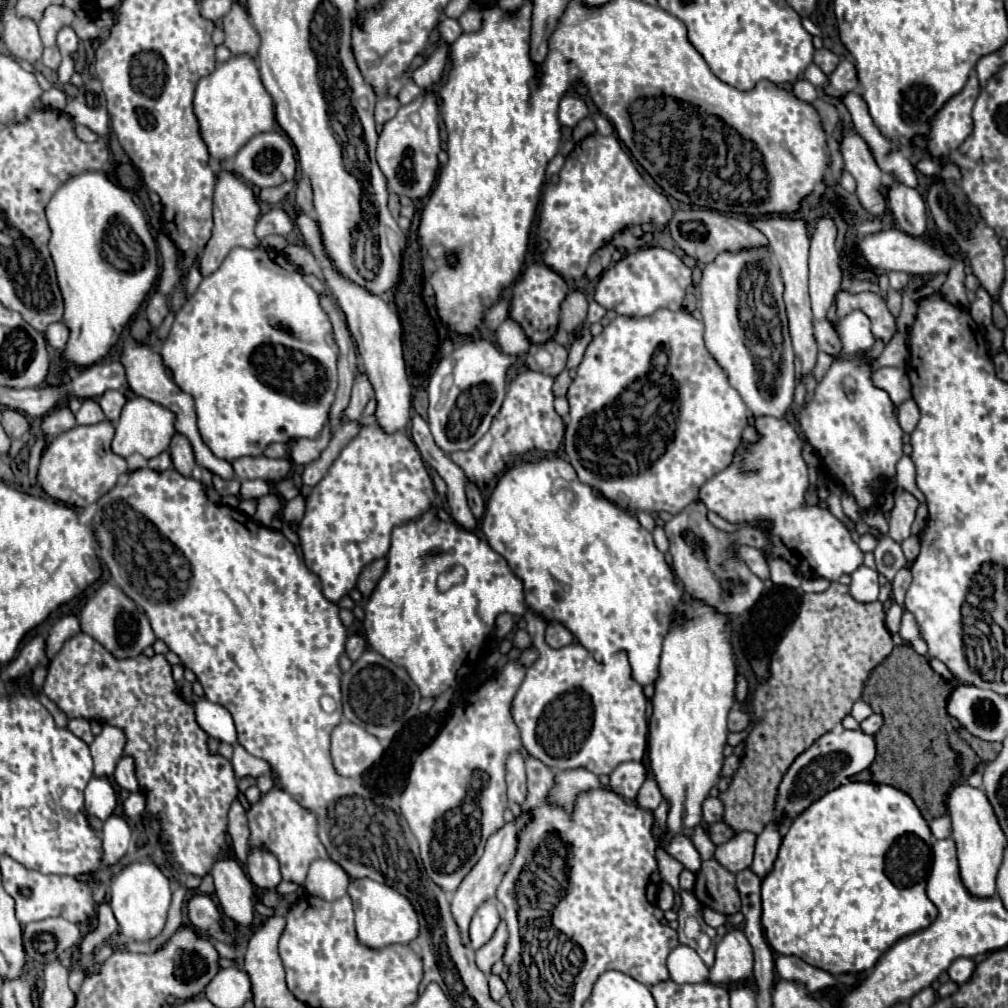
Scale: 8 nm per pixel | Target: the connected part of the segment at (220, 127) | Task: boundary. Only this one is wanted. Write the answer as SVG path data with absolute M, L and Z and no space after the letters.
M233 55L229 61L217 65L213 75L203 77L195 89L193 101L195 115L201 125L203 141L209 147L209 153L215 161L233 159L237 149L257 133L271 131L275 125L273 99L265 91L259 69L251 55Z

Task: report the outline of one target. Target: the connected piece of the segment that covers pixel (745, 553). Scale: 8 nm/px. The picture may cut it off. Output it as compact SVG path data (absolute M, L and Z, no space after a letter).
M741 547L739 549L741 553L741 559L745 561L745 565L759 577L759 579L769 579L769 567L765 563L765 555L759 551L759 549L753 549L753 547Z

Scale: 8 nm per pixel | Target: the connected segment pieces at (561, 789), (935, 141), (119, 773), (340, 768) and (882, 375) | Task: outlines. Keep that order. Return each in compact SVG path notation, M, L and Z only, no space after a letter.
M587 769L561 771L561 773L557 773L557 781L555 781L555 787L551 793L551 801L555 801L557 805L561 805L565 809L571 809L577 793L597 789L597 787L599 787L599 777Z
M971 71L965 89L957 97L951 97L941 113L937 113L937 117L933 119L929 145L925 145L931 155L949 155L961 145L961 141L965 141L965 137L969 137L969 133L973 131L973 119L969 117L969 113L973 111L973 101L977 99L979 91L981 85L977 73Z
M123 755L121 761L117 763L117 769L113 773L113 779L119 787L135 793L139 789L139 781L137 781L137 771L135 771L135 759L129 755Z
M341 721L331 733L333 767L343 777L361 777L365 769L381 759L383 751L377 737L351 721Z
M879 367L877 373L873 373L873 381L877 381L877 387L885 389L895 405L901 405L911 397L911 383L903 369L897 367Z

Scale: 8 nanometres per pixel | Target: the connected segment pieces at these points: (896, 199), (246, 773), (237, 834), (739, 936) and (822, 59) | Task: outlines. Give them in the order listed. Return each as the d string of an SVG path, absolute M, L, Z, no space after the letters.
M893 183L887 193L887 199L899 229L905 231L907 235L923 237L927 229L927 211L923 197L915 189Z
M237 745L233 757L231 757L231 765L233 765L233 773L235 773L235 779L243 779L243 777L261 777L261 775L267 775L271 773L269 765L265 765L265 761L249 755L241 745Z
M235 801L231 805L231 811L228 813L228 833L231 833L233 839L233 855L241 865L245 865L247 859L247 847L249 847L249 825L247 825L247 813L245 807Z
M741 929L727 931L717 943L715 963L709 971L709 981L737 983L753 973L753 951Z
M817 49L815 51L815 55L813 55L813 63L825 73L825 75L829 75L835 67L837 67L837 61L839 61L839 57L835 55L835 53L831 53L829 49Z

